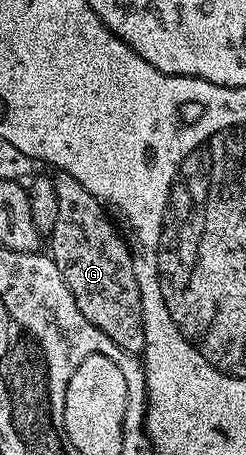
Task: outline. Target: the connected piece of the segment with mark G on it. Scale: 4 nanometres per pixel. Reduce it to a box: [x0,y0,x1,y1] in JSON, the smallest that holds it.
[50,172,146,357]

